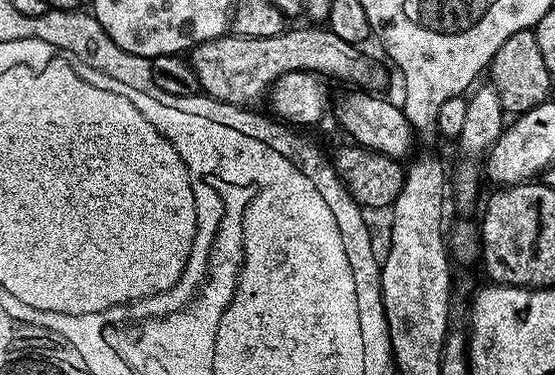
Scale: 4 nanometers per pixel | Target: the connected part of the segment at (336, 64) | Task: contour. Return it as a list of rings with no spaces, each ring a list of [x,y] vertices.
[[[307,25],[297,31],[285,29],[281,35],[274,37],[242,37],[235,33],[219,35],[217,39],[211,39],[205,43],[191,48],[190,62],[194,73],[200,82],[201,92],[223,103],[232,103],[236,107],[251,108],[255,99],[263,100],[267,96],[273,83],[291,71],[310,71],[321,76],[337,75],[340,79],[349,79],[352,83],[361,83],[364,89],[380,89],[388,83],[388,75],[376,63],[371,63],[363,55],[359,46],[342,41],[342,37],[334,37],[334,33],[320,25]]]

